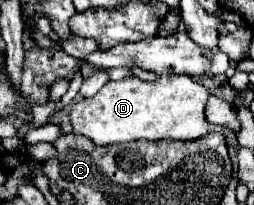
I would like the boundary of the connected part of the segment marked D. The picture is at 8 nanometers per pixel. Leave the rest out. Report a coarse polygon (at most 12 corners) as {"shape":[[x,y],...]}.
{"shape":[[190,76],[108,82],[72,134],[110,146],[208,134]]}

